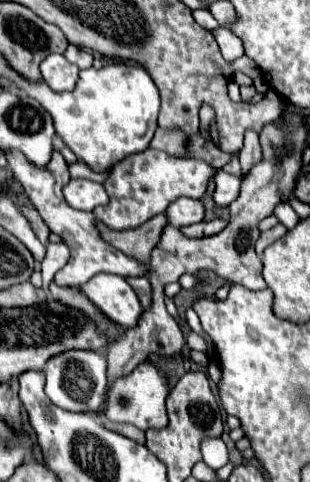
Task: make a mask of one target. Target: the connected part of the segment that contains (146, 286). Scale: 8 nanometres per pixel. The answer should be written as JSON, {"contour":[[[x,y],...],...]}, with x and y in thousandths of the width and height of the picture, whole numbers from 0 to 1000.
{"contour":[[[435,573],[435,577],[410,577],[410,585],[442,606],[455,635],[461,639],[487,635],[487,585],[481,585],[481,577],[474,573]]]}

